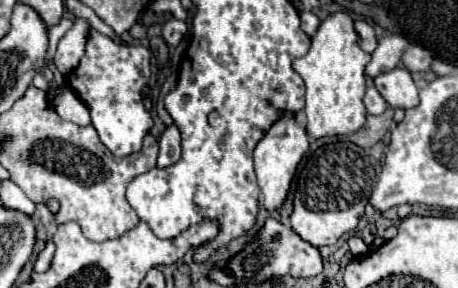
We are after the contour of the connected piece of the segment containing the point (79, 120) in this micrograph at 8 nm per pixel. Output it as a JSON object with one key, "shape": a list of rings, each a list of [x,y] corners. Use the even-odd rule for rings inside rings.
{"shape":[[[63,91],[61,95],[57,95],[53,99],[53,107],[55,107],[57,115],[65,121],[71,121],[77,125],[89,125],[91,123],[85,103],[73,91]]]}

